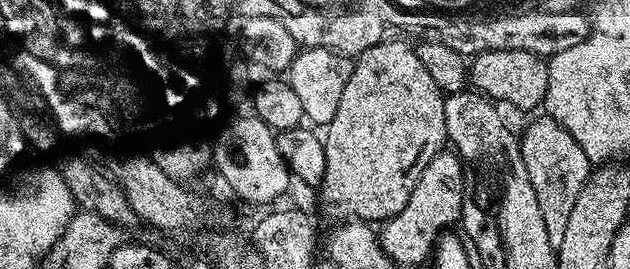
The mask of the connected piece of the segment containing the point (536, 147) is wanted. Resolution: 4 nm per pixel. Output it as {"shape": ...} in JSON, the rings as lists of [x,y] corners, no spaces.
{"shape":[[[541,117],[526,132],[521,132],[520,140],[524,164],[528,167],[529,180],[536,191],[540,203],[541,216],[544,217],[545,228],[552,245],[557,248],[564,241],[564,231],[568,229],[568,217],[572,217],[572,209],[577,198],[590,179],[592,164],[590,158],[576,145],[576,137],[564,129],[554,119]]]}

